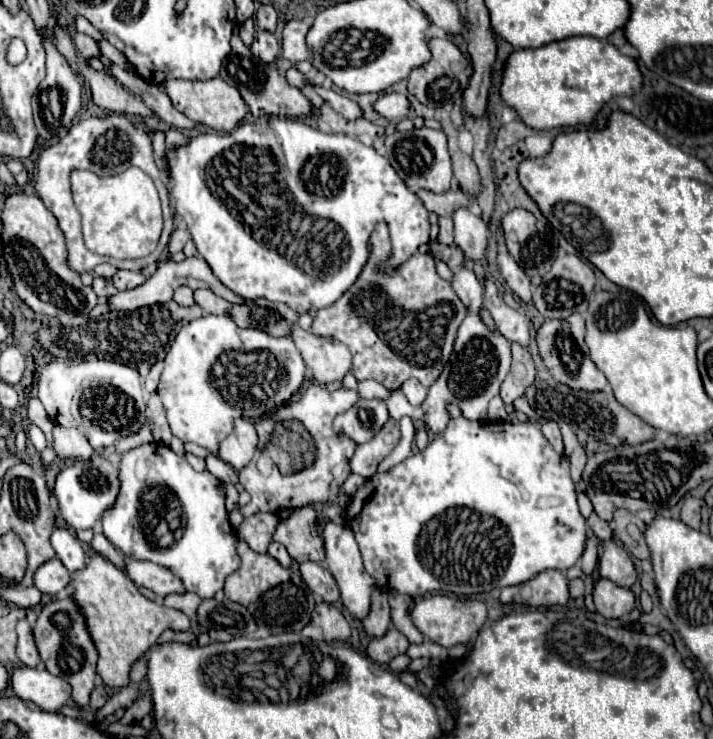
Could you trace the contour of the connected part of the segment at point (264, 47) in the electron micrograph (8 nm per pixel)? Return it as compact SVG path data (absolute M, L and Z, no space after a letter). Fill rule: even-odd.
M262 30L262 32L256 32L250 50L257 60L264 60L264 62L270 64L270 62L274 62L276 54L280 50L280 44L278 44L278 40L272 32Z

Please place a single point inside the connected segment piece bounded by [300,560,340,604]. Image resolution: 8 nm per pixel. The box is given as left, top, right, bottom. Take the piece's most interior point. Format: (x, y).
(319, 580)

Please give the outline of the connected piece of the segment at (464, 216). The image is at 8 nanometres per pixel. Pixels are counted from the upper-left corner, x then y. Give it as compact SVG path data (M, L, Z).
M460 208L452 216L456 246L464 252L468 260L480 262L486 256L490 230L484 218L474 216L468 208Z

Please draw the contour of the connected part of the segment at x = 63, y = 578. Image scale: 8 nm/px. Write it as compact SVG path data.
M58 558L44 562L34 574L34 586L44 594L58 594L70 582L70 572Z

